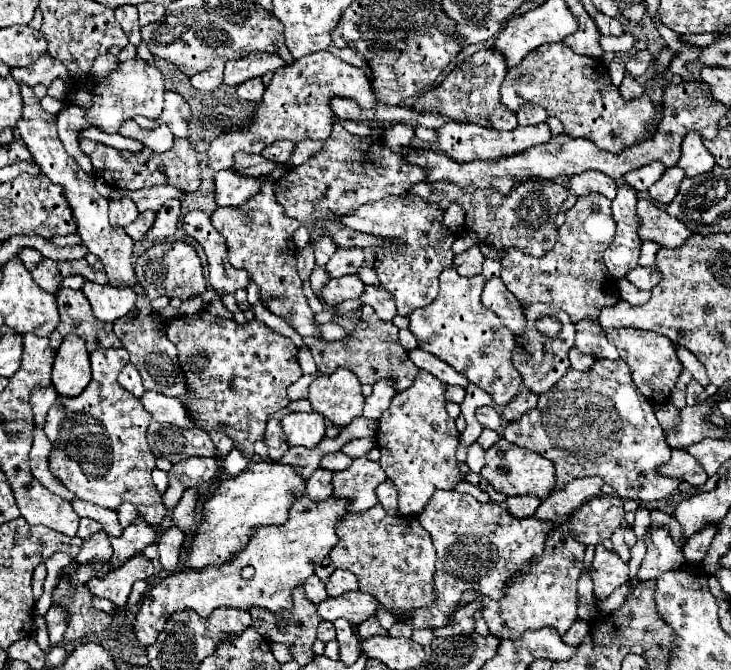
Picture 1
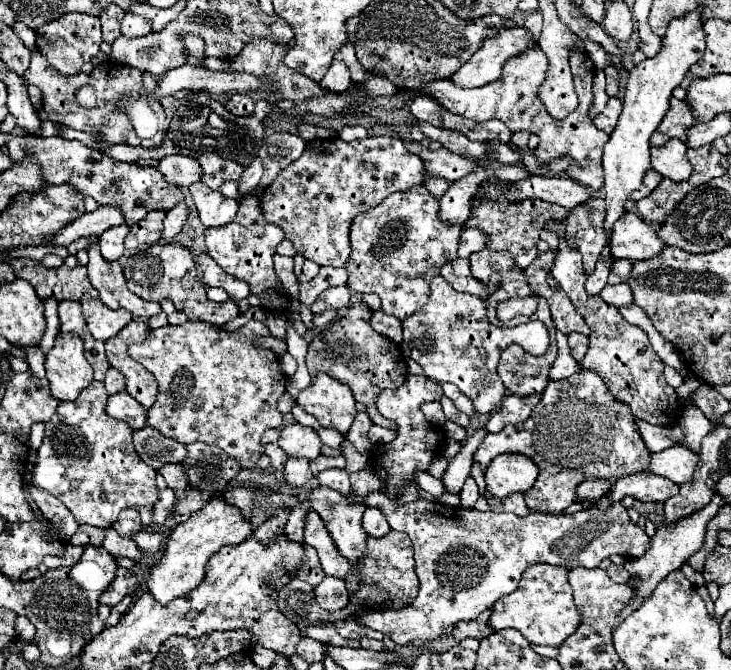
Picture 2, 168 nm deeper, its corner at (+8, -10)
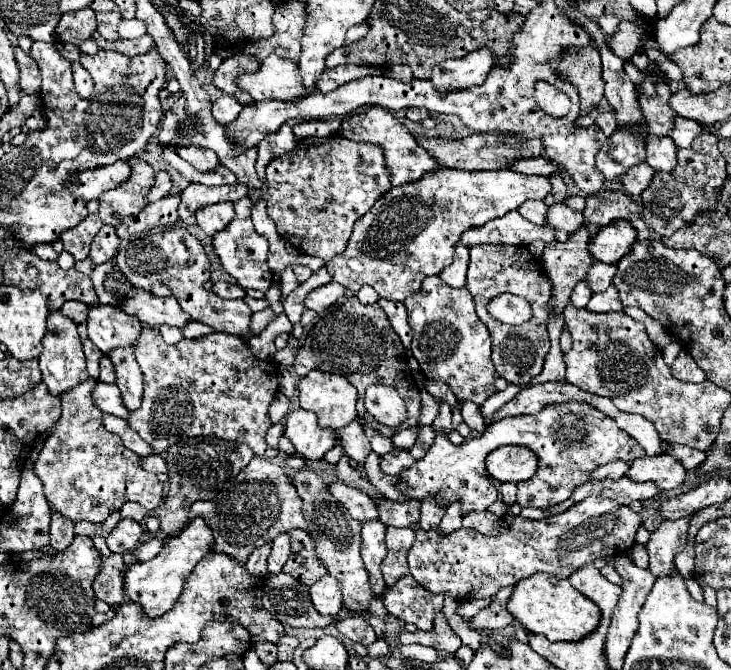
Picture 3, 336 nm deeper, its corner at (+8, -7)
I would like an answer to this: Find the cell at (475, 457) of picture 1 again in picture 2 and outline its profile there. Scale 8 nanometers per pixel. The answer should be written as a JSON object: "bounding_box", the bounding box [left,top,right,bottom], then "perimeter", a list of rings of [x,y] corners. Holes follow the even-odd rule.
{"bounding_box":[459,476,479,508],"perimeter":[[[471,476],[465,480],[465,486],[461,488],[459,498],[461,498],[461,506],[465,506],[465,508],[475,506],[475,502],[479,498],[479,488],[477,488],[477,484],[475,484],[475,480]]]}

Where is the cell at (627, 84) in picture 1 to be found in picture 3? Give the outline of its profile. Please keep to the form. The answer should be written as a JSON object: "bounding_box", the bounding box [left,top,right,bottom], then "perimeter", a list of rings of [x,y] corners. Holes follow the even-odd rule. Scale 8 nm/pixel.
{"bounding_box":[595,109,617,137],"perimeter":[[[613,109],[603,111],[603,113],[595,119],[595,125],[609,137],[609,135],[617,129],[617,117],[615,117],[615,111],[613,111]]]}

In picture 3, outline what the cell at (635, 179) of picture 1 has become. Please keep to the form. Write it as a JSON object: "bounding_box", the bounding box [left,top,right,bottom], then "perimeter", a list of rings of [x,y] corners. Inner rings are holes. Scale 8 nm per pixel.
{"bounding_box":[621,163,655,197],"perimeter":[[[639,163],[637,167],[633,167],[633,171],[629,171],[629,175],[625,175],[625,179],[621,179],[625,191],[631,197],[639,197],[651,183],[655,171],[653,167],[649,167],[649,163]]]}

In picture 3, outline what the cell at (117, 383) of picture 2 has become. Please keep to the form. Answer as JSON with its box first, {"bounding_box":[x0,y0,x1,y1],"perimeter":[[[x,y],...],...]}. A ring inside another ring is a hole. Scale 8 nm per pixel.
{"bounding_box":[99,355,115,383],"perimeter":[[[103,355],[101,359],[101,375],[99,375],[99,381],[103,383],[115,383],[115,371],[113,371],[113,363],[107,355]]]}

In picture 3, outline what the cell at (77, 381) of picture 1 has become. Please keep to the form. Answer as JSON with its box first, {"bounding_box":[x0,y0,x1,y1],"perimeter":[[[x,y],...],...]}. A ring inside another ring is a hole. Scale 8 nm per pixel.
{"bounding_box":[39,311,89,395],"perimeter":[[[55,311],[47,317],[47,333],[43,337],[43,353],[39,355],[39,367],[41,367],[43,381],[49,387],[51,395],[61,395],[61,393],[73,389],[75,385],[83,383],[89,377],[87,367],[85,367],[83,345],[81,345],[79,333],[77,333],[77,325],[71,319],[59,315],[59,311]]]}

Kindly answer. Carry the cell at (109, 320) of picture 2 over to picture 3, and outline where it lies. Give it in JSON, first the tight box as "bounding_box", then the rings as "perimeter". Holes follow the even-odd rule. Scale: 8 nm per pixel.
{"bounding_box":[87,305,143,353],"perimeter":[[[95,305],[89,307],[87,329],[89,329],[89,339],[103,353],[109,353],[115,347],[135,345],[143,327],[137,317],[123,313],[119,307]]]}

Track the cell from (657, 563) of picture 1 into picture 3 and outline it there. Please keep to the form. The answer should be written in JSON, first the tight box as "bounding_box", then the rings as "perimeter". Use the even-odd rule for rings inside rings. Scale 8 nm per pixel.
{"bounding_box":[371,495,641,601],"perimeter":[[[371,495],[371,499],[377,505],[379,519],[387,527],[411,527],[415,531],[415,543],[409,549],[409,567],[415,581],[435,595],[451,595],[457,601],[489,599],[501,587],[515,585],[519,579],[537,571],[567,579],[575,569],[593,563],[597,557],[605,559],[607,555],[629,553],[641,525],[639,515],[629,507],[613,503],[611,499],[591,497],[545,519],[525,519],[505,513],[499,519],[501,529],[497,535],[481,535],[465,527],[441,535],[437,527],[429,531],[419,527],[421,501],[407,499],[399,503],[375,495]]]}

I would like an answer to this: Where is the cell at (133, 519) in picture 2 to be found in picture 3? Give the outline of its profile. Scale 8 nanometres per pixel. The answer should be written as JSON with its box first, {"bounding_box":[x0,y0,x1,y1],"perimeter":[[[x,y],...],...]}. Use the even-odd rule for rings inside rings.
{"bounding_box":[121,501,147,523],"perimeter":[[[129,501],[129,503],[125,503],[125,505],[121,507],[121,517],[125,517],[125,519],[133,519],[133,521],[137,521],[137,523],[143,523],[145,517],[147,517],[147,509],[141,507],[139,503]]]}

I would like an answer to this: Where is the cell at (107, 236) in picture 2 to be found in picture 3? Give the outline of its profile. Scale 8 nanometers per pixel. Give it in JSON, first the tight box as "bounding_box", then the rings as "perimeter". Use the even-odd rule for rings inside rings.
{"bounding_box":[89,225,119,263],"perimeter":[[[105,225],[93,239],[91,243],[91,251],[89,251],[89,257],[93,259],[93,263],[107,263],[111,261],[117,251],[119,251],[119,237],[115,233],[115,227],[111,225]]]}

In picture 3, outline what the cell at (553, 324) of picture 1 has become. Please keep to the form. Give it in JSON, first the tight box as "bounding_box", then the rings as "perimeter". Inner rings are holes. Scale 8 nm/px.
{"bounding_box":[405,275,499,405],"perimeter":[[[433,275],[425,279],[421,291],[405,299],[405,307],[413,329],[411,351],[425,377],[445,381],[457,399],[469,399],[477,405],[495,393],[493,383],[499,375],[491,361],[489,329],[477,317],[475,299],[467,287],[453,289],[443,279]]]}

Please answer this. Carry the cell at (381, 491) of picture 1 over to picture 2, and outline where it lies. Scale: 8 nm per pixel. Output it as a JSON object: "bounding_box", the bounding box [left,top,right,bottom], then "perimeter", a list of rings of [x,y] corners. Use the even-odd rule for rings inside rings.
{"bounding_box":[363,508,391,538],"perimeter":[[[367,508],[365,510],[365,514],[363,514],[363,528],[365,528],[365,532],[369,536],[375,536],[375,538],[381,538],[381,536],[385,536],[391,530],[387,520],[385,520],[385,516],[377,508]]]}

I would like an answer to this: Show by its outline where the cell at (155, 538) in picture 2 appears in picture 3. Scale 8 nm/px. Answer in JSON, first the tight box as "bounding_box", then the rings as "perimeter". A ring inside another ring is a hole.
{"bounding_box":[107,519,143,553],"perimeter":[[[121,519],[113,533],[107,537],[107,547],[113,553],[127,553],[135,549],[143,539],[143,527],[133,519]]]}

